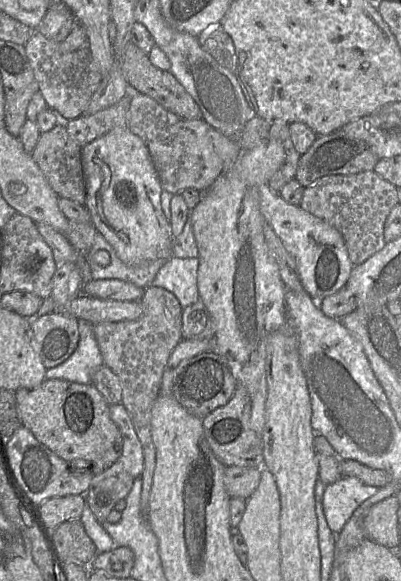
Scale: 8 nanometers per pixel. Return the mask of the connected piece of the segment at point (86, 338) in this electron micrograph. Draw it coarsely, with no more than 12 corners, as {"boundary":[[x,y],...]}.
{"boundary":[[78,320],[77,348],[46,380],[93,384],[104,366],[93,324]]}

